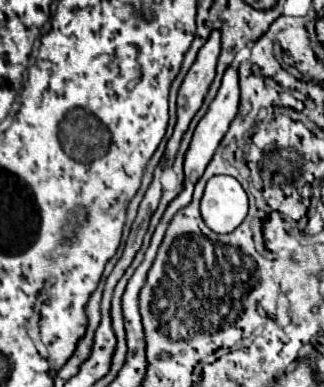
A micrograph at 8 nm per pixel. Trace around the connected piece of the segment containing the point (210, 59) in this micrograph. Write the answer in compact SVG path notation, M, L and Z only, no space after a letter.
M215 29L209 35L207 43L199 49L197 59L195 59L193 67L189 69L189 73L185 75L185 81L179 89L177 125L175 125L175 131L173 131L173 135L167 143L167 149L165 149L165 157L169 163L173 163L177 149L179 149L179 143L181 143L181 137L187 131L195 113L199 111L199 107L209 91L209 85L215 79L215 65L219 59L219 51L221 51L221 33Z

